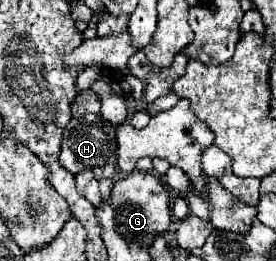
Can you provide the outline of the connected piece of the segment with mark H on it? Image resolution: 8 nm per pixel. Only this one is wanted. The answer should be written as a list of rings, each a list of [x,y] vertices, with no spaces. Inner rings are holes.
[[[85,114],[85,116],[79,116],[79,118],[71,118],[69,124],[63,130],[63,142],[61,142],[61,154],[59,154],[61,166],[67,168],[71,174],[77,174],[81,170],[93,170],[97,180],[115,178],[117,176],[115,130],[117,130],[117,126],[113,126],[101,114]]]

